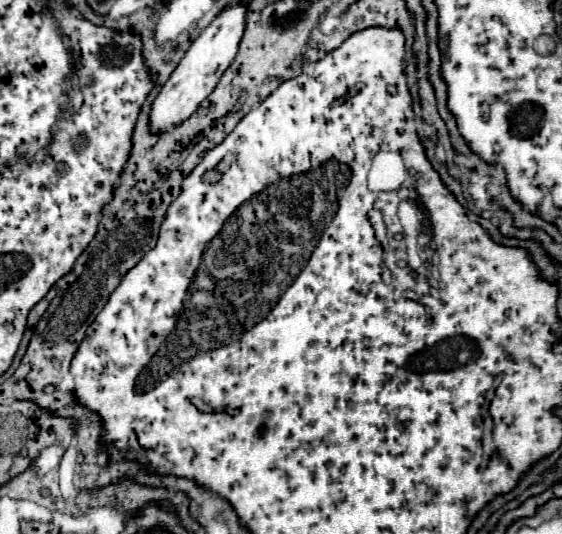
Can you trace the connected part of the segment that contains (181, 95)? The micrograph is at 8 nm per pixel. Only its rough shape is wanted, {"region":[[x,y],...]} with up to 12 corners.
{"region":[[224,7],[152,103],[150,127],[180,125],[214,91],[246,27]]}

